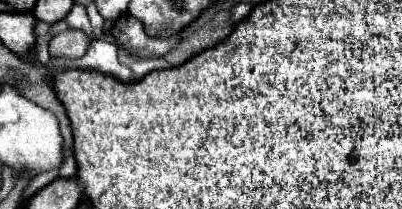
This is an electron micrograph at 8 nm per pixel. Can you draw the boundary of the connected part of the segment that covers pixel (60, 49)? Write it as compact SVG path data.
M67 29L49 41L49 55L75 59L75 57L83 57L87 47L89 47L89 39L83 31Z

